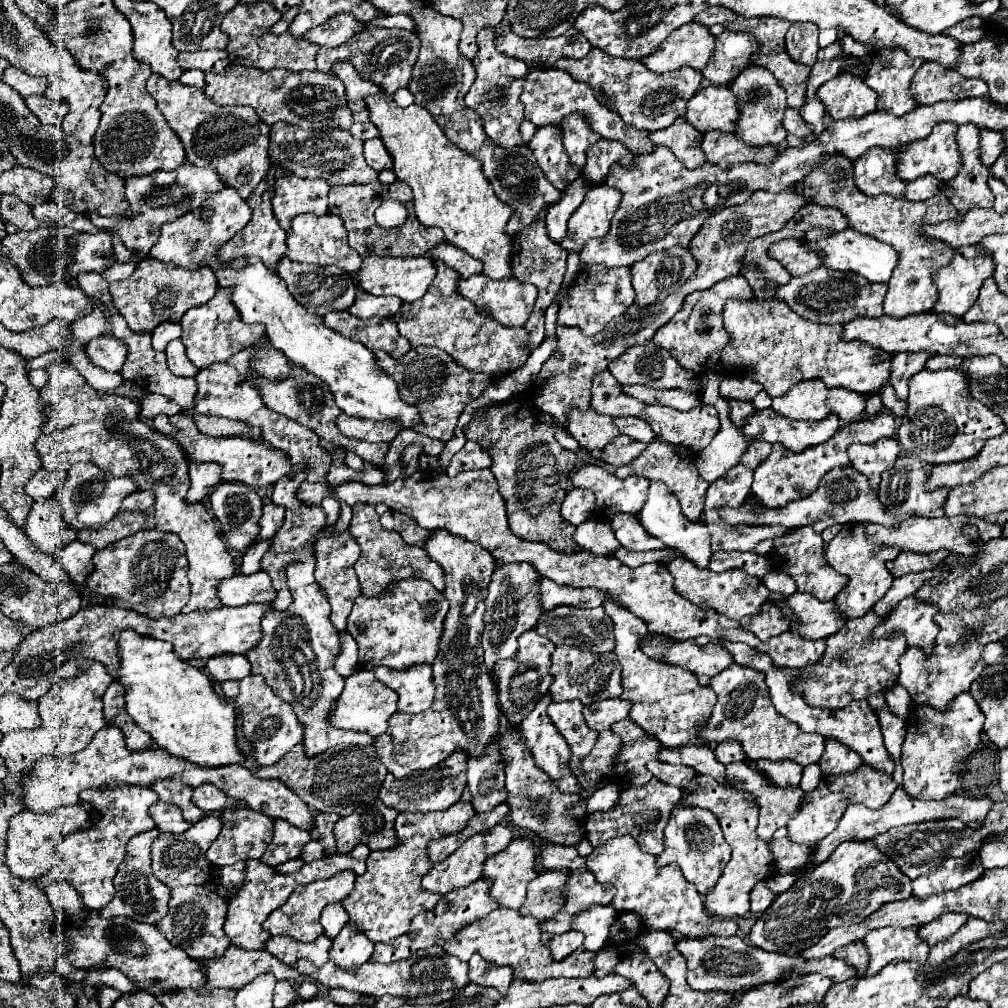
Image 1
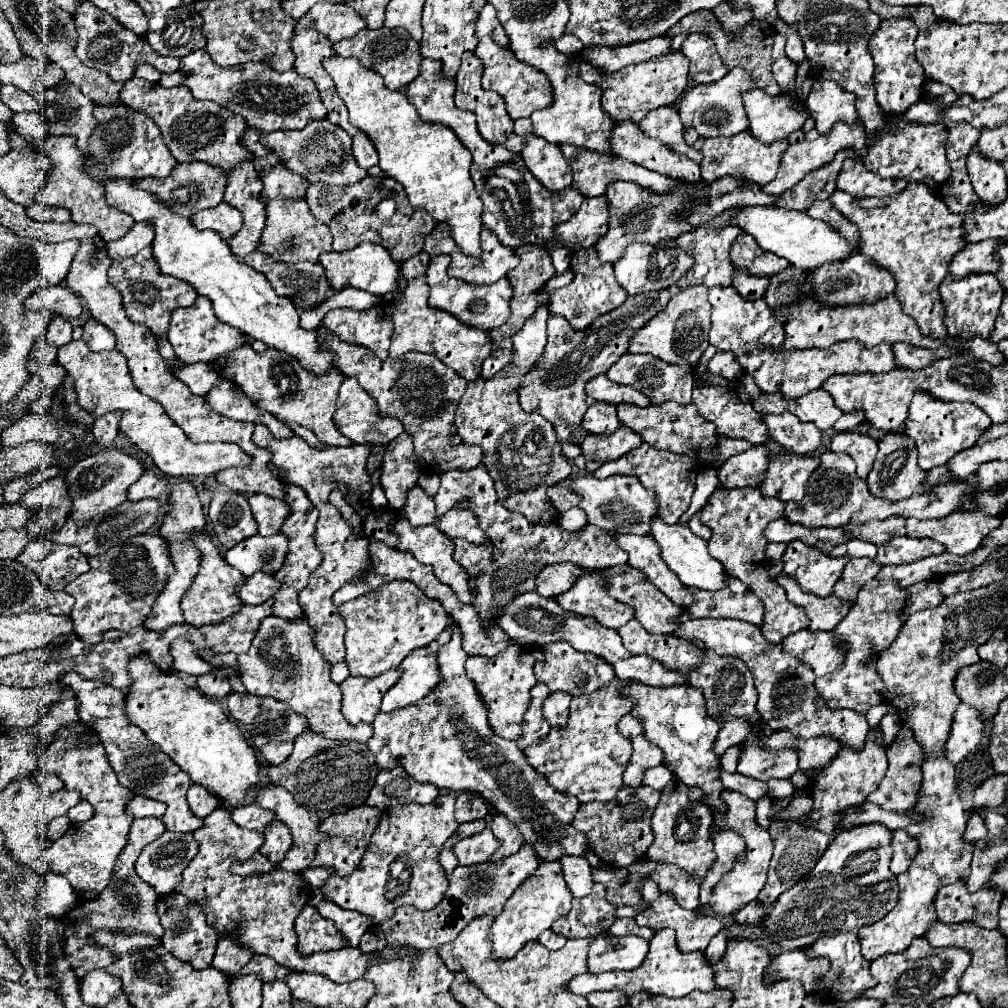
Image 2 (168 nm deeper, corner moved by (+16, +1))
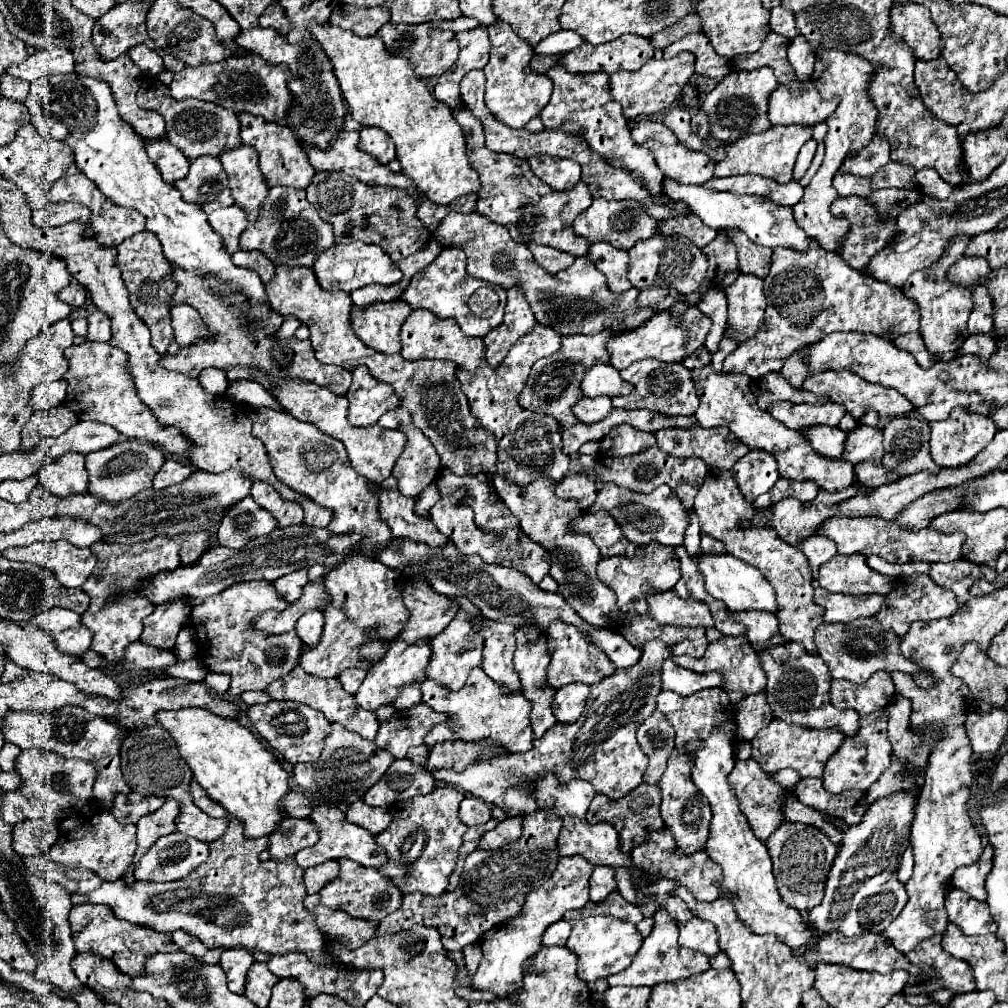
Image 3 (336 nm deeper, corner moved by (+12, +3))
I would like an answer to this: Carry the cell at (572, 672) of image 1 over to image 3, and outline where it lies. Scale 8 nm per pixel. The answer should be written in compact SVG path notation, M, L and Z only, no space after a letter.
M556 621L550 625L546 631L546 641L548 641L548 653L550 653L550 665L548 665L548 683L554 689L560 689L568 683L586 683L592 685L604 677L610 677L614 673L614 665L608 661L608 657L592 645L584 633L580 633L572 625L564 625L562 621Z

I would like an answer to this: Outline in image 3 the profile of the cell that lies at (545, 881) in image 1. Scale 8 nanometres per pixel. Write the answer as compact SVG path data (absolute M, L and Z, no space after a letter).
M560 857L552 877L542 887L538 887L536 891L530 891L526 895L522 911L516 917L510 917L502 923L502 927L506 927L506 929L492 927L490 931L484 933L484 937L480 941L482 959L480 959L478 971L472 975L472 987L488 989L498 997L506 997L512 983L520 985L522 965L530 957L530 953L536 953L536 949L540 949L542 933L546 931L546 927L560 921L568 909L580 909L590 901L588 877L590 877L592 869L594 869L594 865L590 865L582 857Z

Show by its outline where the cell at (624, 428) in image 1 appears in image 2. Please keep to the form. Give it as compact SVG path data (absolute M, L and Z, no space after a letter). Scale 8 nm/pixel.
M596 401L594 405L588 407L584 421L582 421L582 429L586 429L588 433L612 433L618 427L622 427L622 423L618 421L616 415L616 407L612 403L600 403Z

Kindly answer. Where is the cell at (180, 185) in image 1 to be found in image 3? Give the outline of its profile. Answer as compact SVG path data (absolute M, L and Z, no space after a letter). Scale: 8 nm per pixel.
M198 157L190 161L188 175L176 181L174 187L182 193L184 201L200 205L206 213L234 205L228 177L218 157Z

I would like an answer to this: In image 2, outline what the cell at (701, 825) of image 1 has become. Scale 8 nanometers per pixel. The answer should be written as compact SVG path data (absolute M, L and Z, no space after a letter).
M672 779L668 787L662 789L660 803L652 815L652 829L654 829L654 843L650 845L646 857L652 861L676 863L678 867L696 873L700 879L706 877L710 863L714 861L712 839L710 839L710 825L714 821L712 809L704 803L692 803L684 787L678 779Z

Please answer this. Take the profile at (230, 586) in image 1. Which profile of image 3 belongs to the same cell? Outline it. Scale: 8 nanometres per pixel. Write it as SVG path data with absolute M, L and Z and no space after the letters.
M298 569L292 571L280 579L276 579L272 585L276 589L276 593L284 599L284 601L296 601L296 597L300 597L300 589L308 583L308 575L306 569Z

